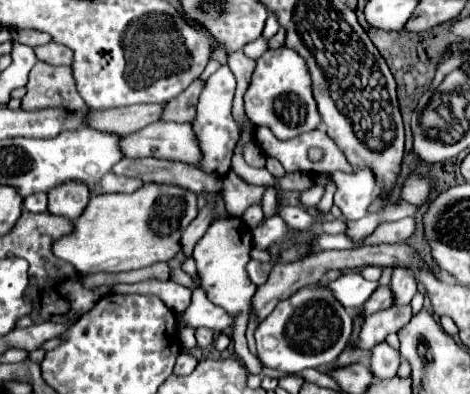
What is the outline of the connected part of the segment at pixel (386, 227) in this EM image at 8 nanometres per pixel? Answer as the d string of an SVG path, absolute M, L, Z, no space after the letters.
M405 218L399 222L385 222L379 224L377 230L365 240L365 244L393 244L393 242L405 242L415 232L415 220Z

